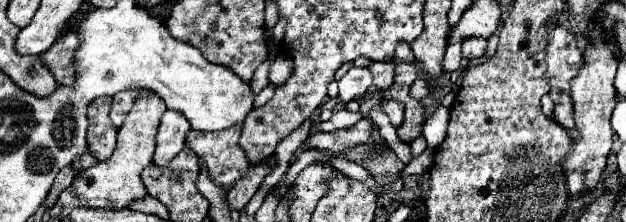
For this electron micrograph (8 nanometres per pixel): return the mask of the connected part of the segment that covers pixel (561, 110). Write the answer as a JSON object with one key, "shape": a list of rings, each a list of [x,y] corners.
{"shape":[[[557,26],[551,32],[551,42],[547,44],[547,76],[551,82],[549,96],[555,102],[553,118],[565,126],[575,128],[573,106],[571,106],[571,78],[579,72],[583,56],[575,44],[575,36],[565,28]]]}

